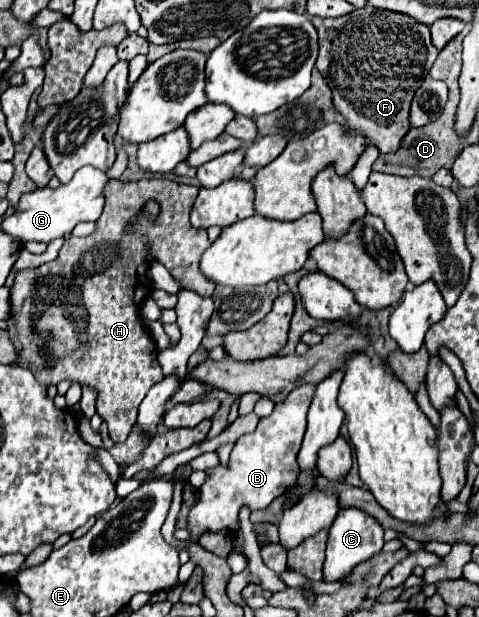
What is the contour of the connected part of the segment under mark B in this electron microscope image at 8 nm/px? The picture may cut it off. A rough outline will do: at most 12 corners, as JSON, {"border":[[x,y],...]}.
{"border":[[315,385],[235,443],[189,511],[189,531],[235,531],[297,481]]}

